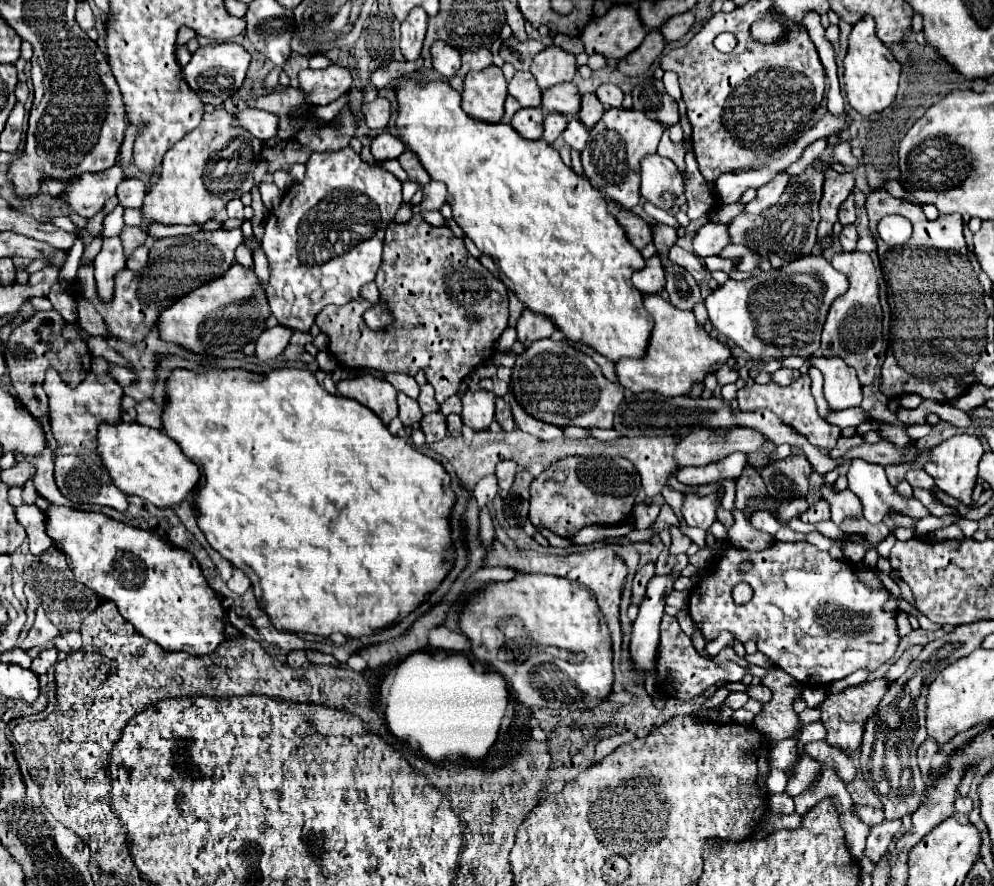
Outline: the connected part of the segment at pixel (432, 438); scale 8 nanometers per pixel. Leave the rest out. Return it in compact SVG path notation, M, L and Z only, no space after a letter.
M440 411L438 413L430 413L430 415L424 415L420 419L420 431L424 433L428 445L444 439L446 437L446 417Z

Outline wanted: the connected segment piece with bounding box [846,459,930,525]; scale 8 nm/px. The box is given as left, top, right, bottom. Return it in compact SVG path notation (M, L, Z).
M852 459L846 477L850 483L850 491L856 493L862 501L864 519L872 525L878 525L888 515L888 511L900 511L914 519L930 515L930 511L918 499L906 501L898 497L896 489L888 485L884 467L878 467L876 463Z

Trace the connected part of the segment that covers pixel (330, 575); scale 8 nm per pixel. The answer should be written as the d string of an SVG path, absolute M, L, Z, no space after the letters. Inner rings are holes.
M296 367L274 369L270 375L252 373L246 369L210 369L204 373L174 369L170 371L164 387L166 403L162 411L162 427L166 435L180 445L182 453L190 461L198 463L202 471L198 487L194 487L194 503L200 513L198 527L206 535L212 549L216 549L224 559L228 559L234 567L242 569L250 577L258 603L268 613L276 629L290 633L312 633L324 639L332 633L342 633L346 637L370 635L374 629L396 623L414 611L424 601L424 597L444 579L450 569L442 567L444 545L452 543L448 513L454 503L454 491L448 487L450 477L438 461L412 449L406 439L390 435L374 411L366 409L354 399L328 393L308 369Z

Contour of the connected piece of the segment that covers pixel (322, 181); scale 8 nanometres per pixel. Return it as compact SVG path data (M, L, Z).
M352 147L310 155L306 163L304 181L294 183L284 193L282 203L268 213L262 237L262 249L266 253L270 267L266 295L270 311L278 319L278 323L290 329L308 331L322 307L330 303L344 305L348 301L360 299L360 289L370 281L374 281L374 275L382 263L382 239L400 203L402 203L400 179L380 167L364 163L360 155L352 151Z

